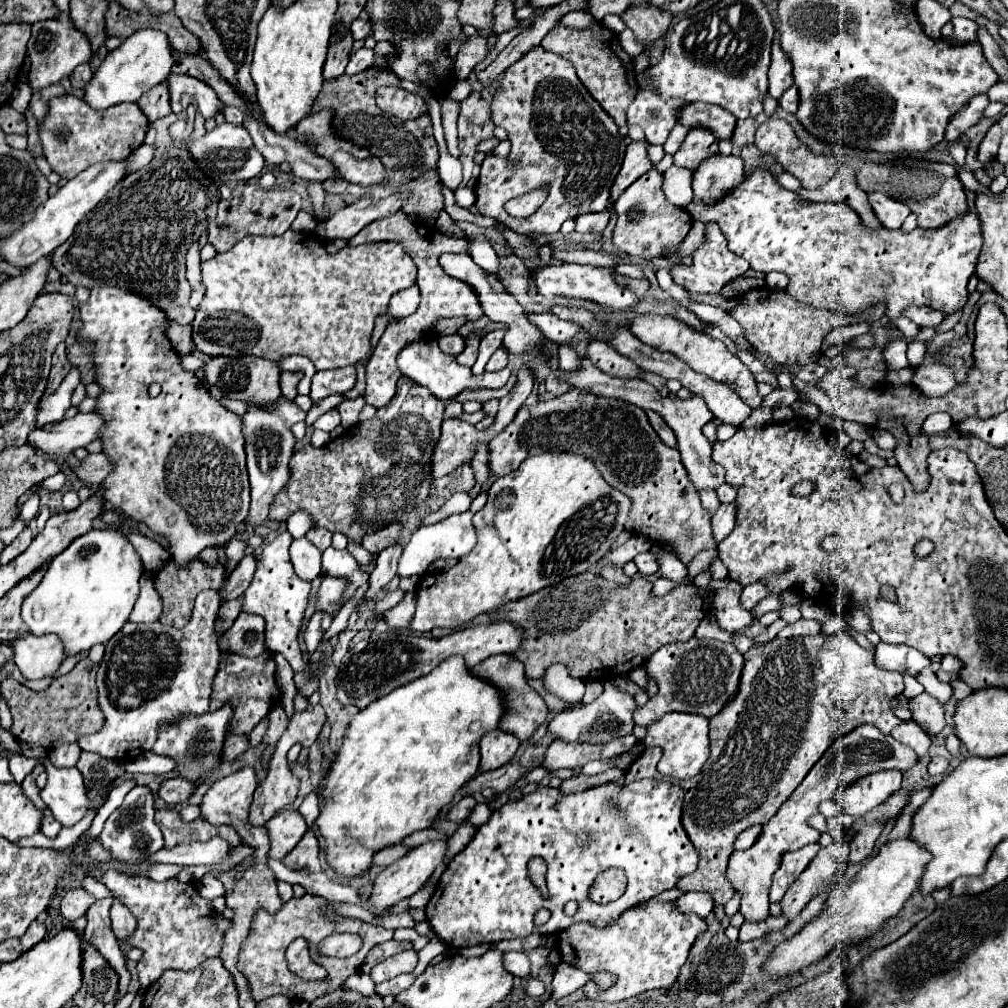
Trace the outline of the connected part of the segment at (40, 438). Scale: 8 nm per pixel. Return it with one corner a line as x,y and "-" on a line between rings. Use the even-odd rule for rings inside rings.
95,411
77,413
73,419
63,419
45,429
33,429
27,443
37,451
69,461
77,447
85,447
97,439
101,423
103,419

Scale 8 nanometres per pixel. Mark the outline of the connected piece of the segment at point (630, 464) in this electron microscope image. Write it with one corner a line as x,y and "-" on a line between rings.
571,387
567,393
551,399
551,401
539,401
533,407
523,405
517,411
515,419
491,441
489,447
491,447
489,467
491,467
491,473
499,475
499,477
517,471
525,459
539,455
539,453
585,455
587,459
591,459
595,463
601,477
609,485
613,485
615,489
619,489
621,493
625,493
631,499
631,511
629,511
629,517
625,523
625,529
631,535
647,535
657,545
673,541
681,555
681,561
685,565
689,565
691,559
699,551
703,551
707,547
717,547
717,543
713,541
713,535
711,535
711,513
701,507
699,495
697,495
695,487
691,485
687,471
683,469
679,451
663,445
659,435
649,425
645,411
635,405
629,405
629,403
613,399
613,397
599,397
599,395
583,391
579,387

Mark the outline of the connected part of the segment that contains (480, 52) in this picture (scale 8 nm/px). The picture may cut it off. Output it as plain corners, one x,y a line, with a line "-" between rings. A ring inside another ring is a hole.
483,35
469,37
469,41
463,45
463,49
459,49
459,57
455,63
457,79
467,79
469,73
475,69
475,65
485,59
485,55
487,55
485,37

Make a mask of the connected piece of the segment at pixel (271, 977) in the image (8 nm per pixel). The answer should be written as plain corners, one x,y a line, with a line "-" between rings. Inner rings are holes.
303,895
301,899
293,897
277,913
267,913
263,909
259,909
253,915
249,935
241,943
237,969
245,975
245,979
249,983
249,989
251,989
251,997
255,1001
263,1001
271,995
287,995
289,999
303,999
303,1001
311,1003
319,995
343,985
347,981
347,977
351,977
359,971
359,967
363,965
365,955
369,953
369,949
373,945
385,943
389,939
393,939
393,931
383,929
381,925
371,925
371,923
365,923
365,921
359,921
359,919
331,917
331,907
329,907
327,901
323,901
321,897
315,897
315,895
-
331,933
357,933
363,939
363,945
361,945
359,953
355,953
349,959
335,959
335,957
321,957
315,951
313,959
319,965
323,965
329,973
329,979
325,979
325,981
303,981
297,975
289,973
287,963
285,963
285,949
289,947
289,943
293,939
303,937
303,939
307,939
307,943
319,943
321,939
329,937

